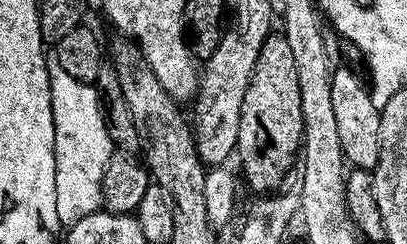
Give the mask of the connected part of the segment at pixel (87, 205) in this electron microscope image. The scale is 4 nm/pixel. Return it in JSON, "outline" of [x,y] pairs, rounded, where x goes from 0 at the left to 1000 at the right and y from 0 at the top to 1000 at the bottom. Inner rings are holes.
{"outline":[[[133,230],[118,238],[118,307],[138,660],[133,824],[143,848],[147,922],[165,934],[192,918],[192,902],[211,902],[211,885],[248,873],[256,840],[251,721],[260,721],[260,672],[270,672],[280,602],[233,348],[182,328],[182,311],[172,311],[172,295],[162,295]]]}

